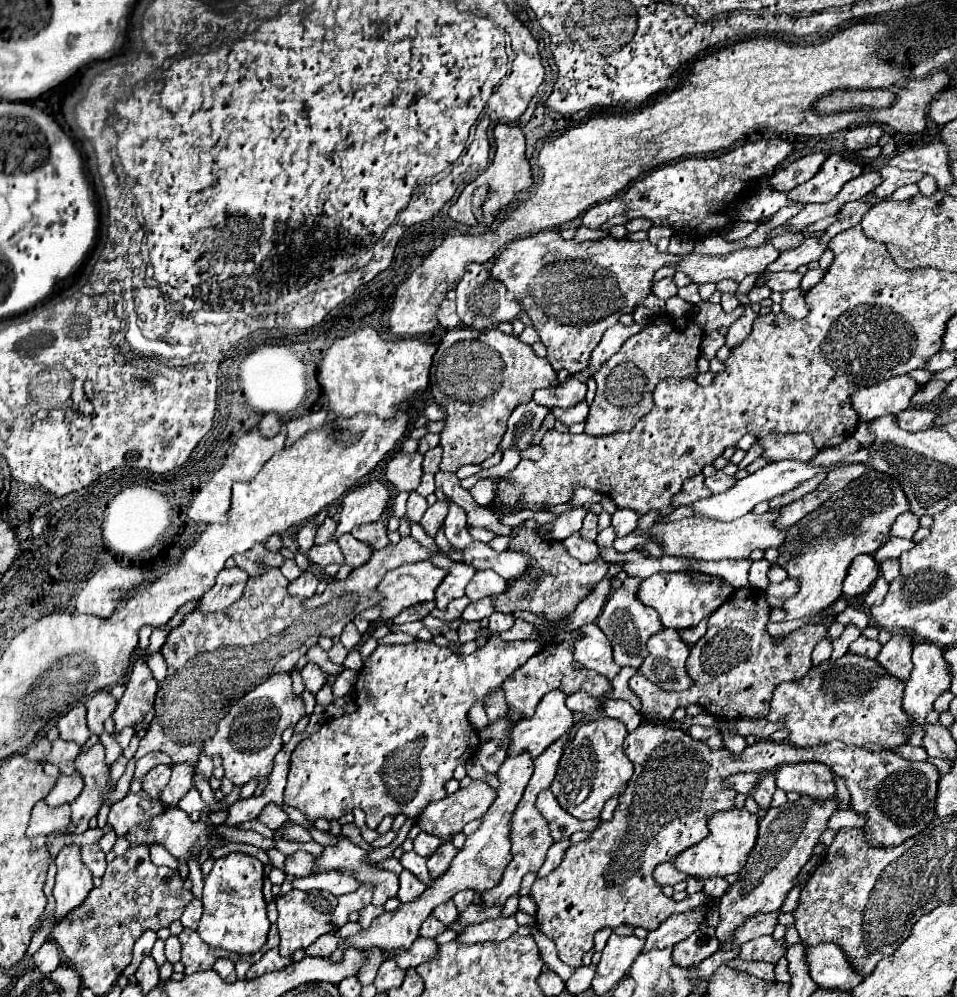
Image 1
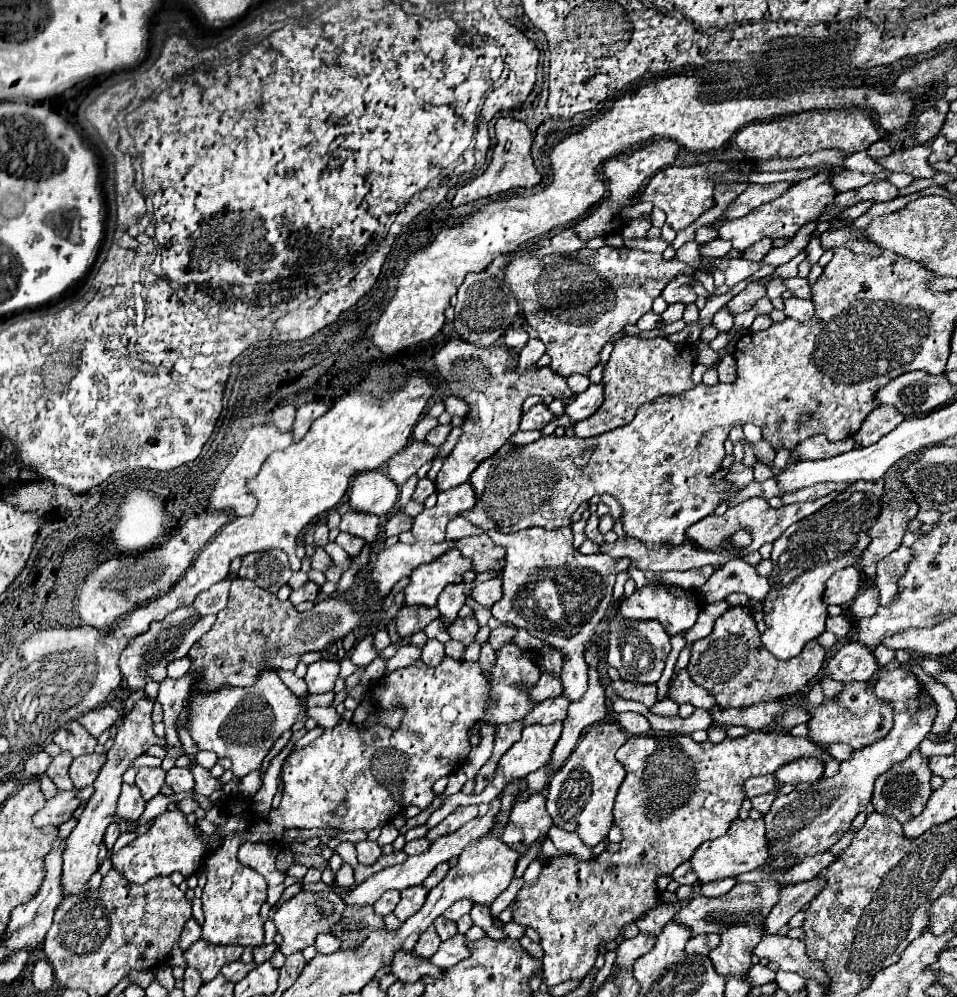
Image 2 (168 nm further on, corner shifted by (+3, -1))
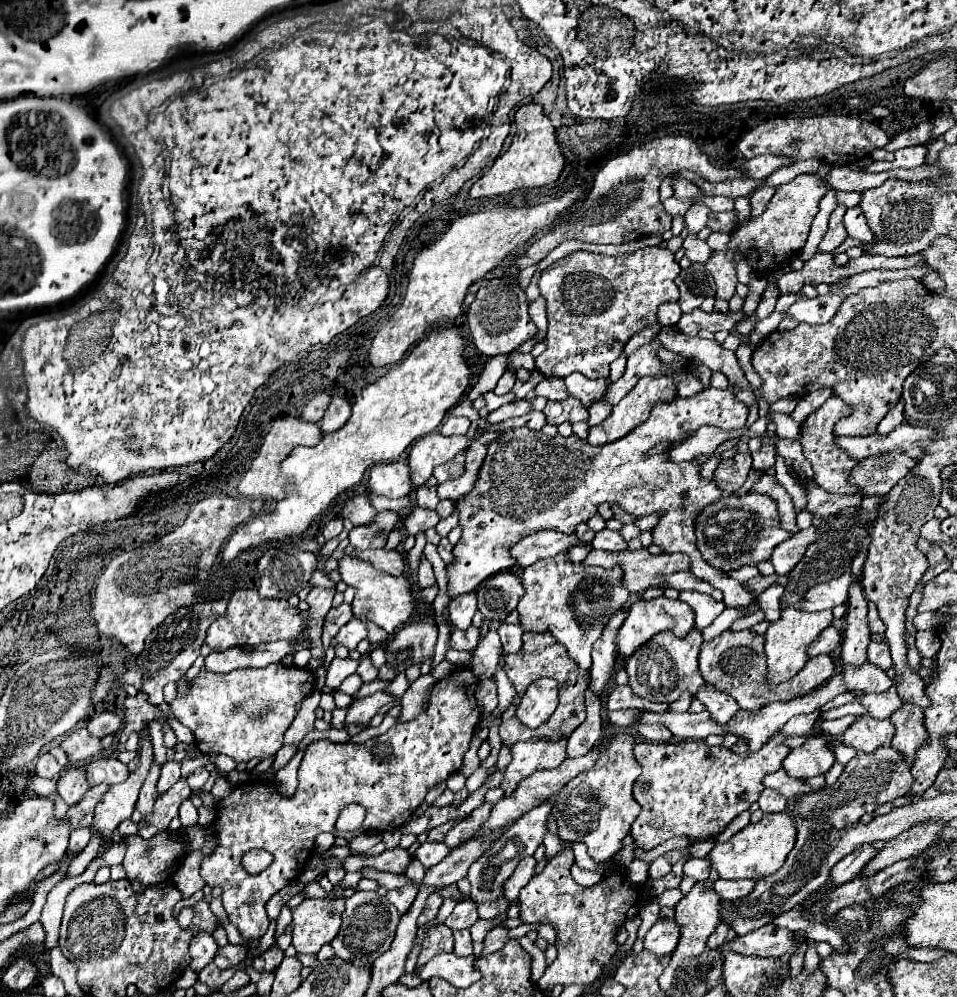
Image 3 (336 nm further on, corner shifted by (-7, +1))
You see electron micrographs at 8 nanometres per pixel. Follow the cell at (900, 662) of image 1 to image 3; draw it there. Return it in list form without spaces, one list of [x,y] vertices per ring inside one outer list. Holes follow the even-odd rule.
[[[902,703],[898,711],[890,717],[890,721],[896,727],[896,735],[892,739],[892,747],[904,753],[910,763],[914,761],[916,749],[926,741],[926,729],[924,729],[924,713],[920,707],[914,707],[914,703]]]

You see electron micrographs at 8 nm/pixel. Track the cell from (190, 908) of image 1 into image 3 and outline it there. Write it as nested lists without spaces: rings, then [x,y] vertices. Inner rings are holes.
[[[206,931],[198,933],[196,939],[190,941],[190,957],[192,957],[190,967],[198,973],[202,967],[206,967],[214,959],[216,949],[218,949],[218,945],[210,933],[206,933]]]

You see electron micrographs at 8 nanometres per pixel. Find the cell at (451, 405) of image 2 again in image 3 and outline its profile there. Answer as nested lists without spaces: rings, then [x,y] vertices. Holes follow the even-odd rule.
[[[488,391],[488,393],[482,393],[480,397],[486,401],[486,409],[488,409],[488,411],[494,411],[494,409],[498,409],[500,405],[506,405],[506,403],[516,401],[516,395],[514,395],[514,393],[508,393],[508,395],[496,395],[494,391]]]

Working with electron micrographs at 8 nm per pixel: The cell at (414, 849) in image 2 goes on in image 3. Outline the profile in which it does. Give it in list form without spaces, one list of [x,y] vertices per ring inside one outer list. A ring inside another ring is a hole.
[[[426,841],[426,843],[422,843],[422,845],[416,849],[414,857],[416,857],[426,869],[430,869],[430,867],[438,865],[448,853],[450,853],[450,849],[448,849],[444,843]]]

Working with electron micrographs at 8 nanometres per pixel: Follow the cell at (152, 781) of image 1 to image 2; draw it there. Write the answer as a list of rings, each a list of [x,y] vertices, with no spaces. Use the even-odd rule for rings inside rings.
[[[142,767],[136,775],[136,785],[142,791],[142,797],[146,801],[150,801],[152,797],[156,797],[162,789],[162,785],[166,783],[166,771],[164,769],[150,769],[150,767]]]

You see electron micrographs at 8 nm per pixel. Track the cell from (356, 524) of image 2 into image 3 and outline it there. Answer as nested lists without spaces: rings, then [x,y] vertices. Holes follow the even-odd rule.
[[[358,495],[350,501],[346,501],[344,509],[342,509],[342,517],[350,519],[352,525],[370,525],[376,517],[376,509],[370,503],[368,495]]]

